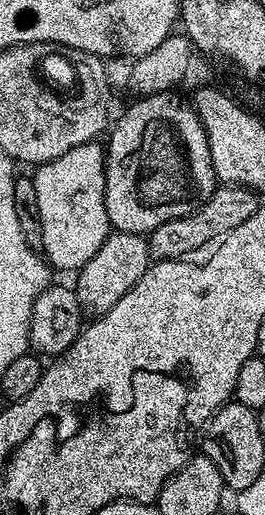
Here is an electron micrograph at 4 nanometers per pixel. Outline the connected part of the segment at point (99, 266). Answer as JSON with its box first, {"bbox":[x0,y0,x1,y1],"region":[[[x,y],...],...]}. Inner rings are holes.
{"bbox":[75,233,151,316],"region":[[[110,233],[103,240],[99,252],[87,260],[87,264],[76,271],[75,289],[82,311],[89,316],[103,316],[119,301],[135,283],[149,271],[151,255],[148,241],[139,234]]]}

